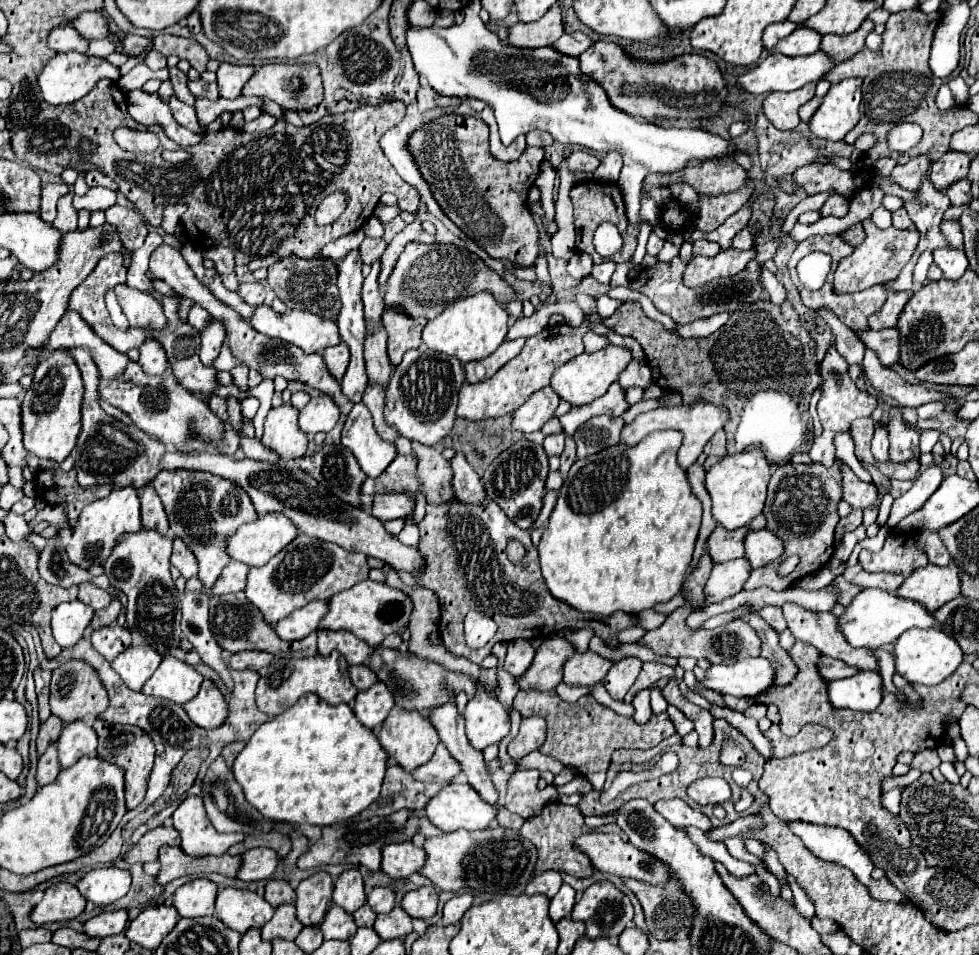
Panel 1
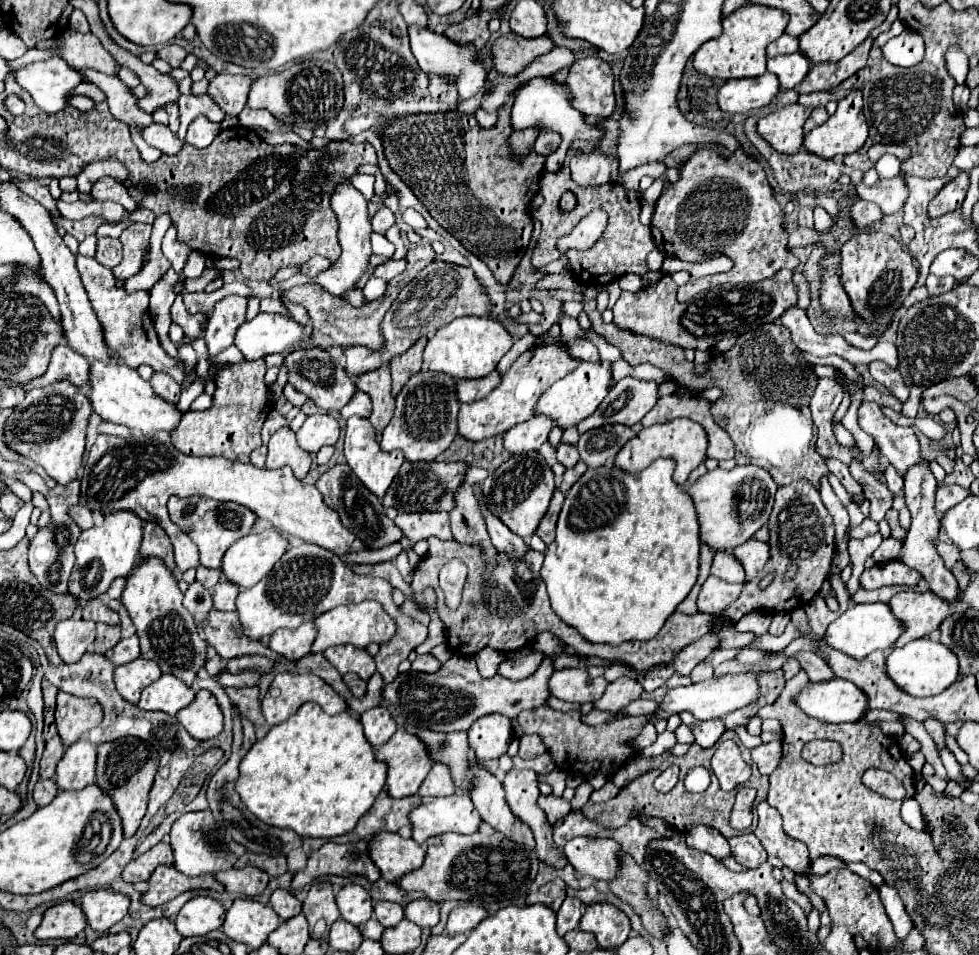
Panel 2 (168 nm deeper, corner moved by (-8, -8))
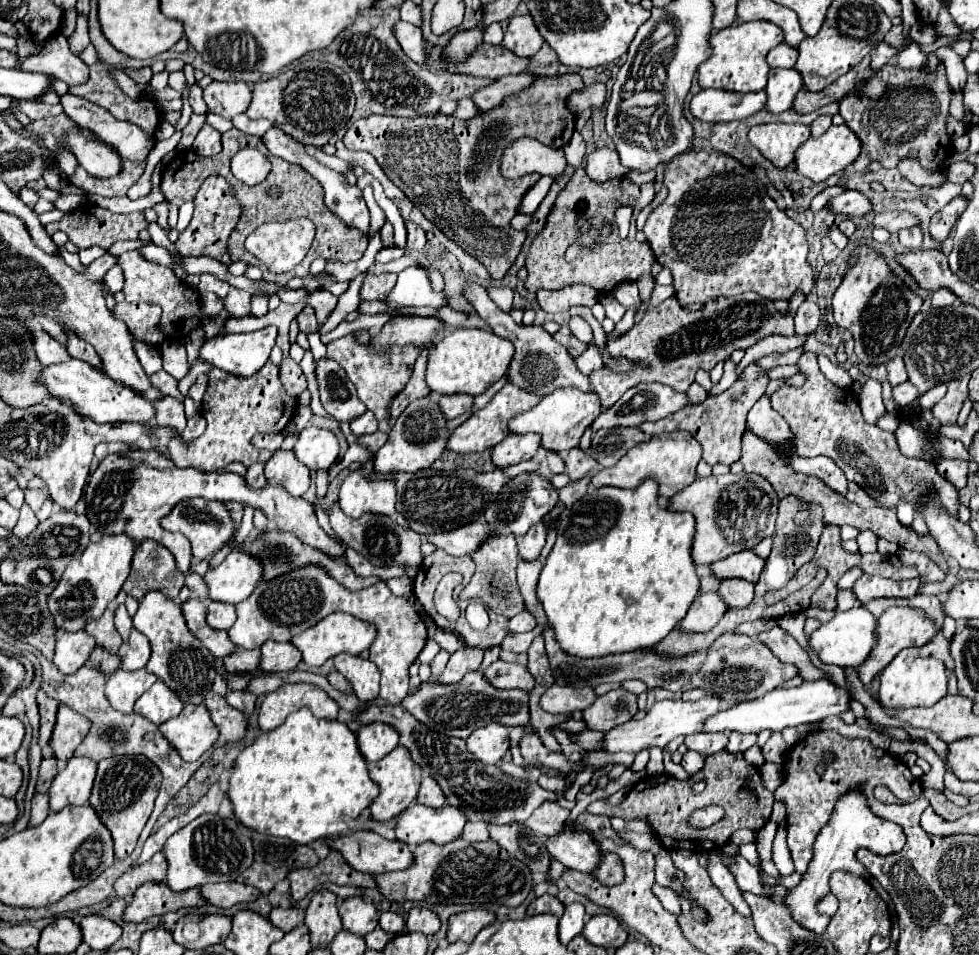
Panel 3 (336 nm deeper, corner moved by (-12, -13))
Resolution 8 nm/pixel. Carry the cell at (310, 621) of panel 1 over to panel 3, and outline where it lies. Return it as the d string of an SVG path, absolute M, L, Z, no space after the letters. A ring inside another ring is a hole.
M265 641L261 645L261 661L259 669L267 673L279 673L279 671L291 671L301 661L299 651L291 643L275 643Z

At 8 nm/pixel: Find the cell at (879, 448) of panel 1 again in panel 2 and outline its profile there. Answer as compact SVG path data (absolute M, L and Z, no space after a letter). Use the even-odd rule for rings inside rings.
M887 466L885 472L883 472L883 476L885 476L887 488L889 488L893 494L897 494L897 492L903 488L903 478L901 478L899 472L895 470L895 466Z

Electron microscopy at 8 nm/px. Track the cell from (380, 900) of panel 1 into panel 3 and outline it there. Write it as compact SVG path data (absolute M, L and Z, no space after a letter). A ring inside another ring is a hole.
M381 913L381 919L379 919L379 925L385 933L391 933L391 935L399 935L405 931L405 921L399 913Z

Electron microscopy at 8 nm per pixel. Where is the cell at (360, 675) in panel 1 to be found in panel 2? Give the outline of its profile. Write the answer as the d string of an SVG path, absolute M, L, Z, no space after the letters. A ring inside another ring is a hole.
M345 674L345 676L343 676L343 682L347 684L347 688L351 690L351 694L353 694L355 698L363 698L363 696L365 696L365 692L367 692L367 682L365 682L365 680L359 680L359 676L355 676L355 674Z

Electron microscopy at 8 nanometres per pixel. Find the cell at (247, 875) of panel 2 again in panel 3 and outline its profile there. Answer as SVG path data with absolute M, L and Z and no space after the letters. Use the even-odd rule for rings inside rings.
M231 881L231 883L215 883L215 885L203 885L201 897L221 909L229 909L239 903L251 903L259 897L257 889L251 889L249 885Z

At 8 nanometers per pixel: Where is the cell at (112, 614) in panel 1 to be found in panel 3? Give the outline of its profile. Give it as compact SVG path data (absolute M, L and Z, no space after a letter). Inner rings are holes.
M95 647L95 651L91 653L91 657L89 657L89 663L95 667L95 669L99 669L99 671L103 671L105 675L111 675L115 669L119 669L119 657L117 655L111 655L111 653L107 653L105 649L99 649L99 647Z

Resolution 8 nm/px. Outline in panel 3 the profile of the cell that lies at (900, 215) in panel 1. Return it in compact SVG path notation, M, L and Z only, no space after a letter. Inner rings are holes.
M911 227L911 229L903 229L899 231L899 243L907 249L919 249L923 243L923 233L919 227Z

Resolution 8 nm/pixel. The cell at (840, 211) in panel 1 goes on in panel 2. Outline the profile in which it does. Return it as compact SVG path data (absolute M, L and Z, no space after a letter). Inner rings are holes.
M859 200L849 208L849 218L857 228L865 228L865 226L871 226L877 220L881 220L883 212L879 210L879 206L865 202L865 200Z

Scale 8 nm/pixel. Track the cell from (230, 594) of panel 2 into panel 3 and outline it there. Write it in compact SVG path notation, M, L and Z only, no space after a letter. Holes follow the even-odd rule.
M211 601L207 605L207 625L211 625L211 629L227 631L233 623L235 623L235 607L233 605L217 603L217 601Z

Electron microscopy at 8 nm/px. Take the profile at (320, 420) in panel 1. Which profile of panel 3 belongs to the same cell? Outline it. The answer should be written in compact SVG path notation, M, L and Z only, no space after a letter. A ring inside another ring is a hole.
M307 427L299 433L299 439L293 447L293 453L311 471L329 469L337 461L339 441L327 429Z

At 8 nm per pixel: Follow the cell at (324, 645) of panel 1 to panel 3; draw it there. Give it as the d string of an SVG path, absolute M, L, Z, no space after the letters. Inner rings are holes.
M349 653L335 655L333 663L335 669L353 685L353 693L361 701L371 701L379 695L379 669L375 669L375 663Z

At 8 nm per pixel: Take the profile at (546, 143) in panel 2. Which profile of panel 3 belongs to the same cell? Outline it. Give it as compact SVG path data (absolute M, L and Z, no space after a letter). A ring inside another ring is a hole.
M528 137L510 143L507 153L503 153L503 175L512 180L537 171L559 181L565 173L565 167L567 161L563 149L551 149Z

